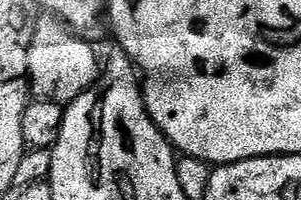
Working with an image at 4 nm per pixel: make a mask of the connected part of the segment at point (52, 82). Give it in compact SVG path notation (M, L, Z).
M41 18L36 21L33 41L29 47L29 71L27 79L34 97L53 100L67 106L79 94L86 92L97 81L99 60L92 43L78 36L68 24L57 18Z

